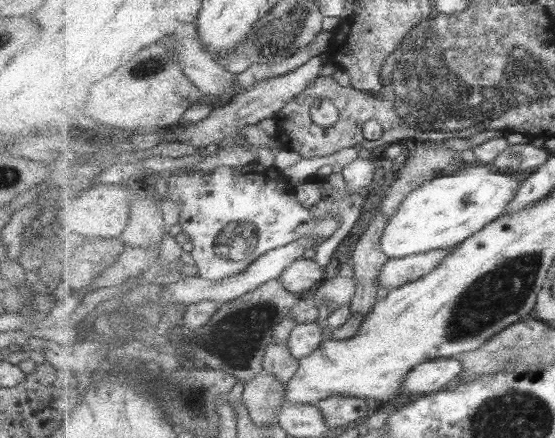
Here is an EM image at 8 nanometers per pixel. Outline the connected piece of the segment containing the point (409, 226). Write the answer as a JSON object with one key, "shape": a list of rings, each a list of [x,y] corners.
{"shape":[[[473,164],[460,169],[457,173],[447,174],[427,181],[422,188],[415,189],[406,202],[399,209],[398,216],[392,217],[382,239],[383,249],[390,258],[406,258],[417,254],[428,253],[434,250],[451,250],[465,243],[472,236],[484,230],[495,220],[503,218],[511,207],[514,199],[522,188],[523,181],[517,174],[494,172],[486,164]]]}

